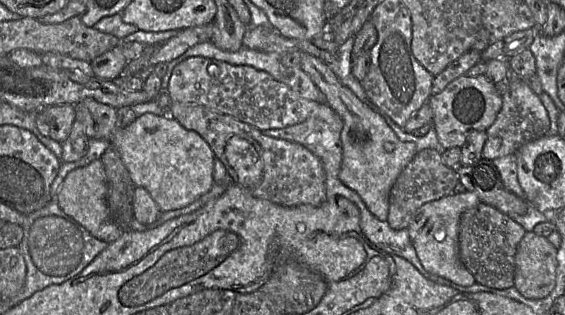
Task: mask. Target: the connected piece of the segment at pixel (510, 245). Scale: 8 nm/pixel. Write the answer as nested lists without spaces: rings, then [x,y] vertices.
[[[484,202],[466,210],[459,222],[459,257],[463,265],[474,276],[477,283],[496,289],[514,286],[515,256],[518,244],[527,231],[508,215]]]

